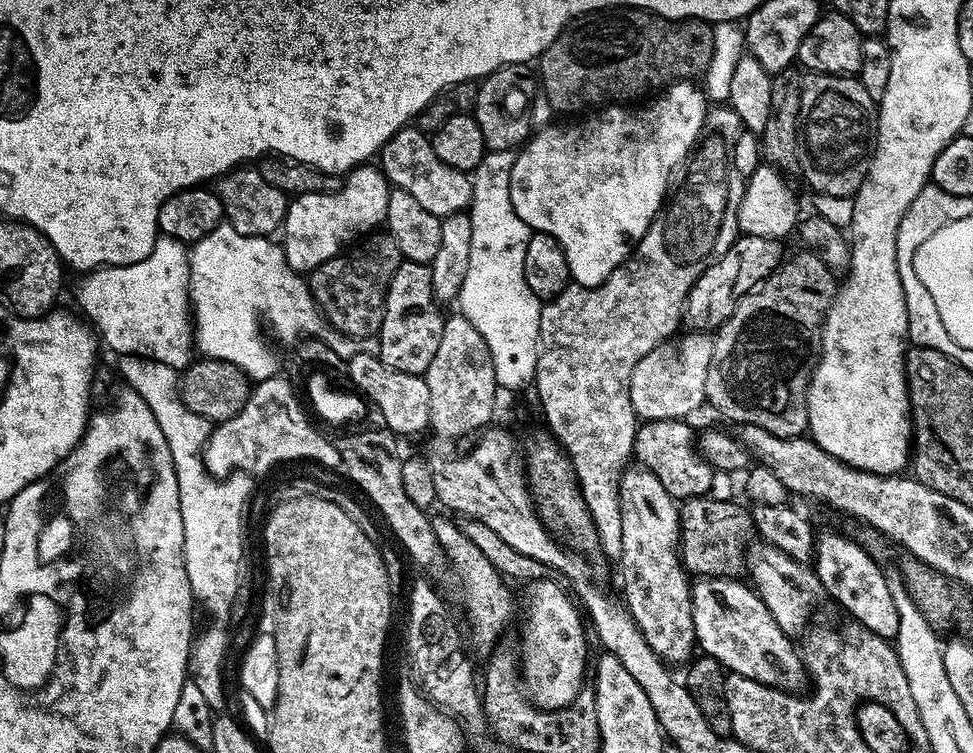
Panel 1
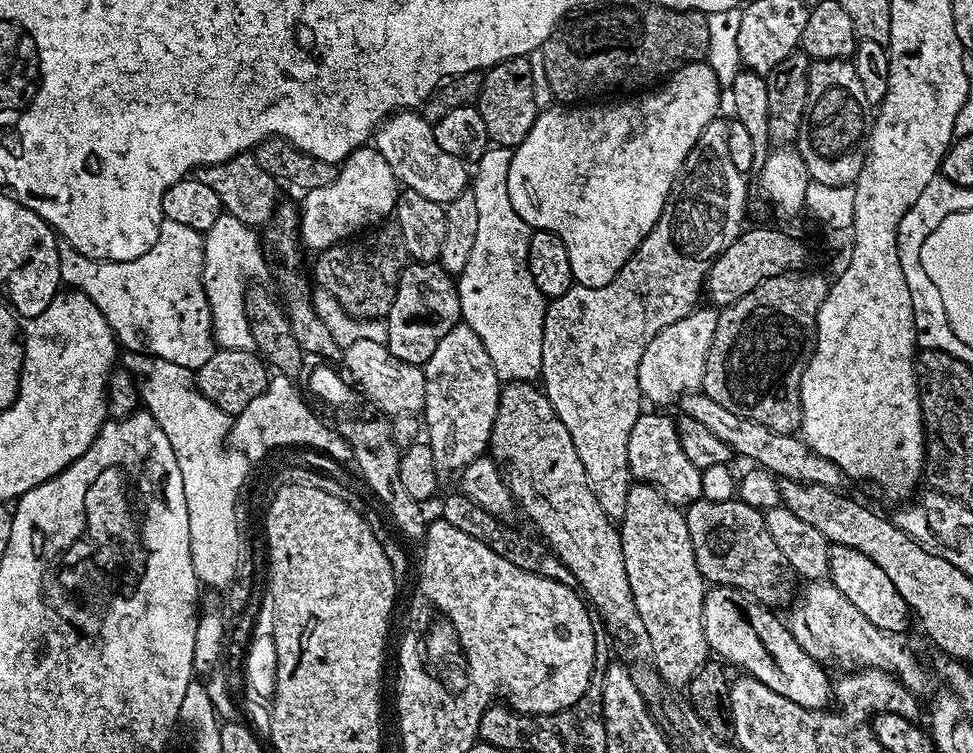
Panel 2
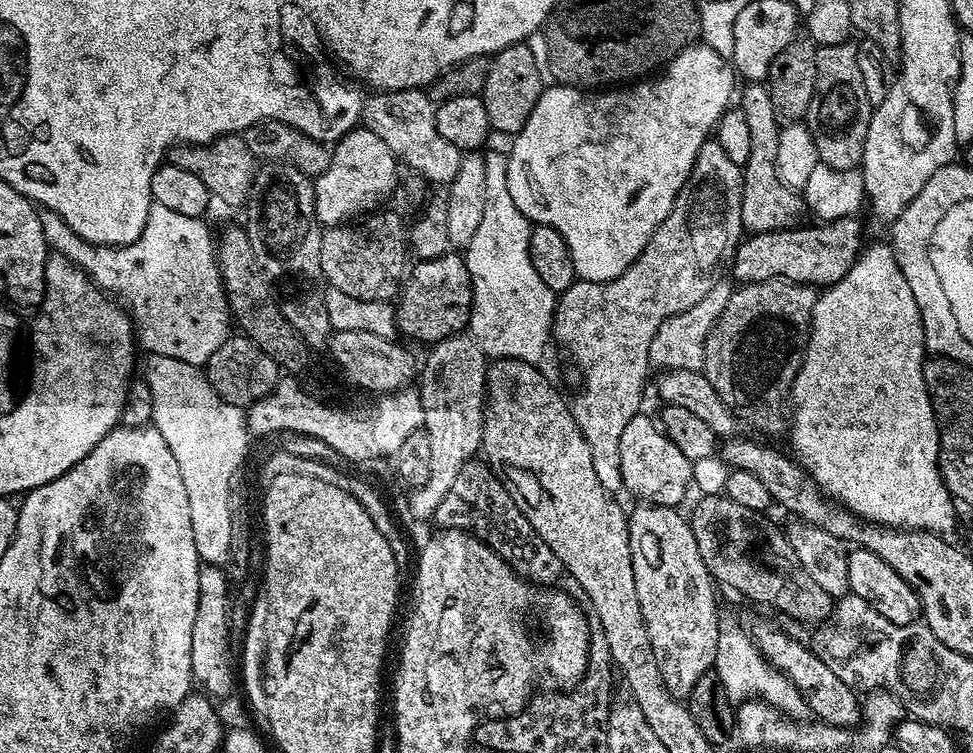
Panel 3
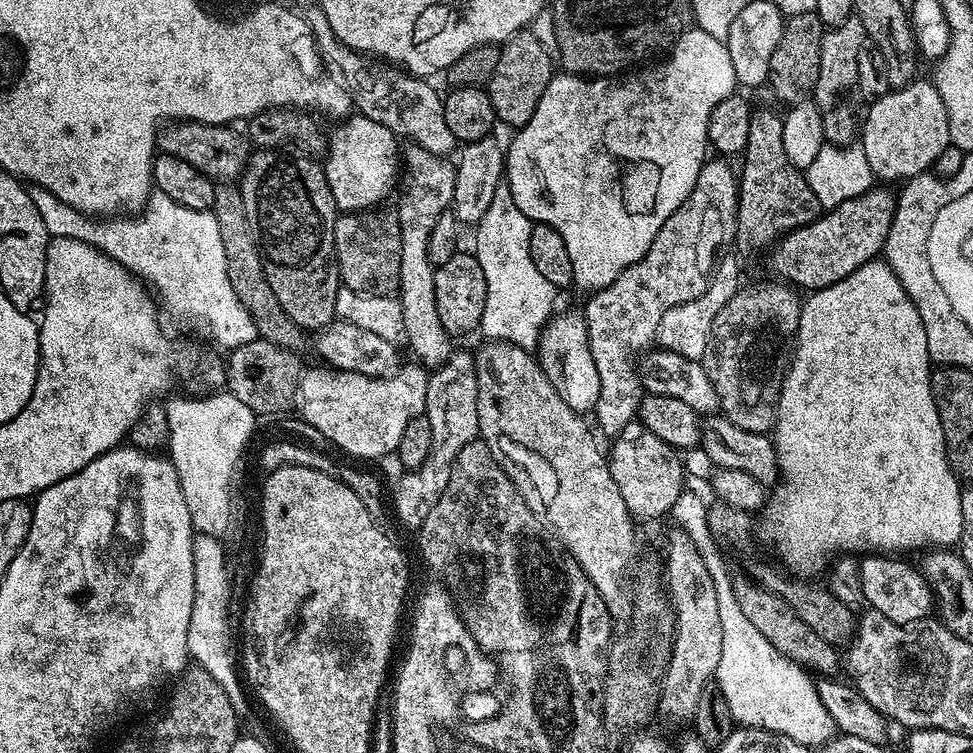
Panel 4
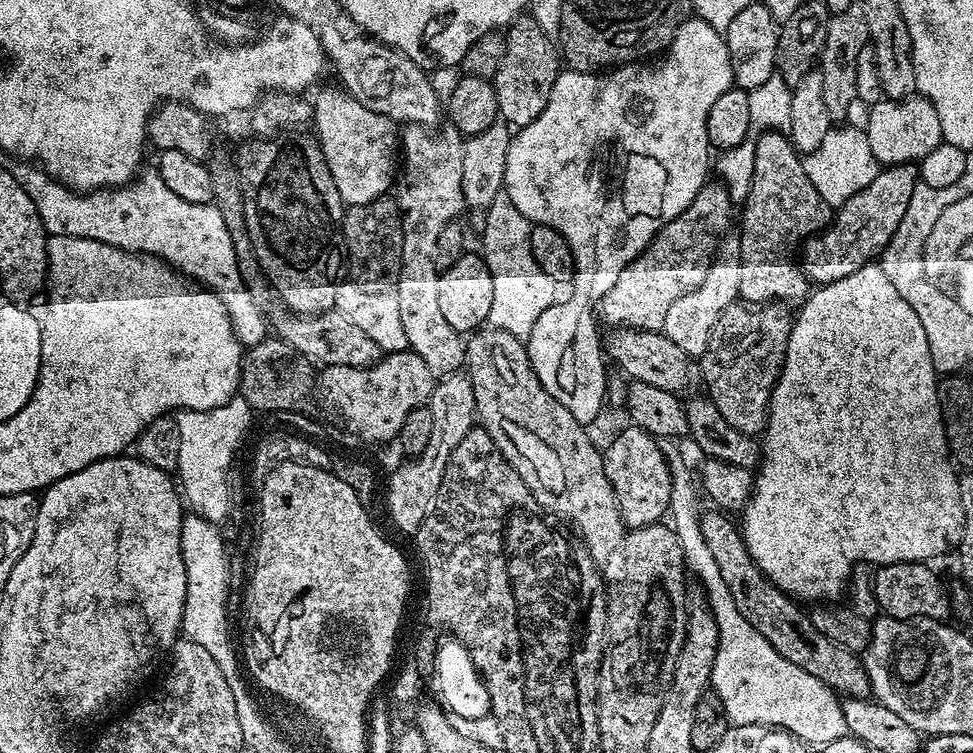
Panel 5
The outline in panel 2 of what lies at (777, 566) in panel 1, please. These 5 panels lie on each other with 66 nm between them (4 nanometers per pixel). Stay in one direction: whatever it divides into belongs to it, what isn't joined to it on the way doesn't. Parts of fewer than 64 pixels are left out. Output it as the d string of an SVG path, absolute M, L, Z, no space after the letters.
M829 579L809 580L804 585L791 605L788 617L788 625L791 633L794 634L795 641L802 646L806 654L823 664L830 664L834 660L835 664L844 668L843 671L852 672L863 670L865 668L881 668L884 671L893 671L893 673L903 681L905 685L913 692L920 692L926 682L926 674L920 666L913 648L910 646L908 636L905 633L886 632L880 627L874 626L872 622L854 603Z

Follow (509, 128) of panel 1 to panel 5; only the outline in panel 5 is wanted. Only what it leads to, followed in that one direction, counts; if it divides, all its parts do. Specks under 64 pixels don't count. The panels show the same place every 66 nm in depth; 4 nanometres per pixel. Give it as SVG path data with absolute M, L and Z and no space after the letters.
M531 18L513 20L504 37L502 66L498 66L494 77L499 119L516 130L530 126L530 122L534 122L534 118L546 110L546 102L550 102L550 90L554 90L554 82L560 77L561 71L562 60L557 45L542 32L535 21Z

